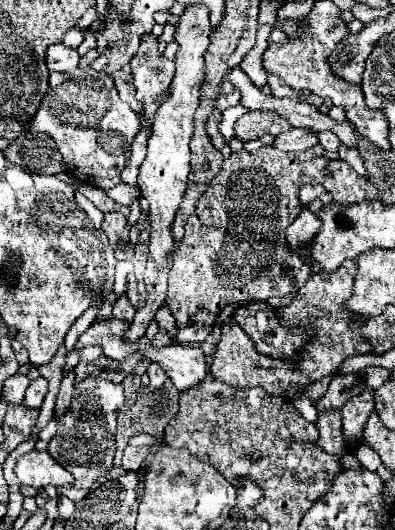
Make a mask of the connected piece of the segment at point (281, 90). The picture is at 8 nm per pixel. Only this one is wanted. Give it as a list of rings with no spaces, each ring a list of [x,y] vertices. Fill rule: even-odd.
[[[268,73],[268,85],[270,85],[274,97],[300,97],[300,93],[296,93],[288,85],[284,85],[284,81],[278,81],[276,75],[270,75]]]

